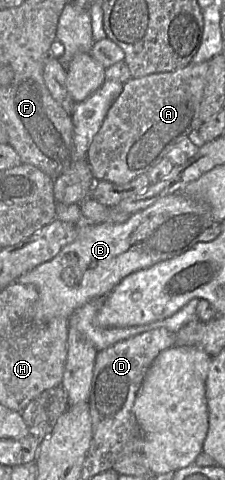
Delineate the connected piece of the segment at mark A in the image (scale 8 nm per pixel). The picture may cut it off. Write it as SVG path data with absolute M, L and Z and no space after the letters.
M209 62L193 64L163 73L154 73L140 78L131 78L110 107L98 133L87 152L87 161L97 180L126 184L137 176L147 173L158 164L170 149L182 139L194 136L200 126L200 105L206 86Z

